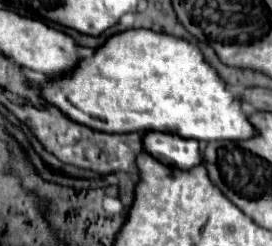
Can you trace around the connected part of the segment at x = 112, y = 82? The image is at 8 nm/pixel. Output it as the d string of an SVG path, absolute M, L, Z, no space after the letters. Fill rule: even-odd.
M127 29L115 33L101 47L97 47L91 57L79 61L79 69L75 69L71 77L59 77L59 81L49 79L41 85L43 93L47 93L47 101L51 101L51 105L59 105L67 117L107 133L165 131L203 143L221 139L239 141L255 135L253 125L241 111L239 99L225 89L225 83L219 79L217 71L207 61L203 61L201 51L183 39L155 33L151 29Z

